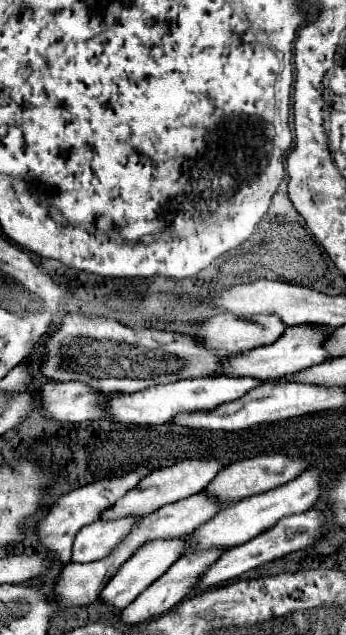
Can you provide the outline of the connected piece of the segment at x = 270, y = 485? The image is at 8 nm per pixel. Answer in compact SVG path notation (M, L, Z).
M285 453L257 455L251 459L235 461L231 467L221 471L217 475L217 479L213 479L213 483L209 483L207 491L211 495L215 495L217 499L221 499L221 503L235 503L235 501L241 501L249 495L263 493L263 491L269 491L269 489L275 489L275 487L287 483L287 481L295 479L297 475L301 475L307 467L309 467L309 461L303 457L295 457L295 455L285 455Z

